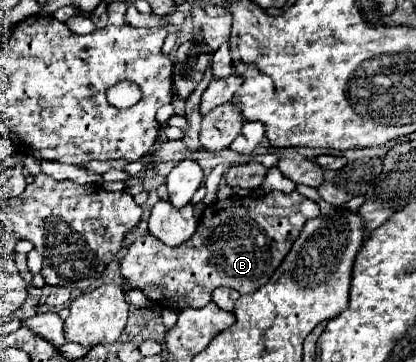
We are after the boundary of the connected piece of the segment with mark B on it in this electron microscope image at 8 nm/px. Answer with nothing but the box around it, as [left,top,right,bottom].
[121,192,319,310]

